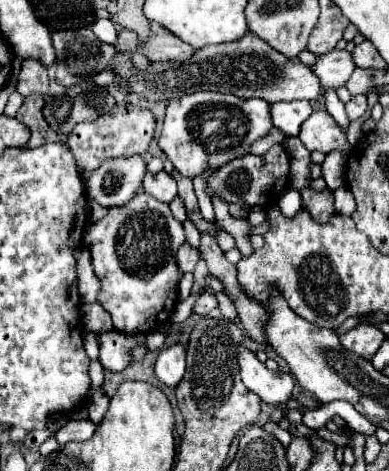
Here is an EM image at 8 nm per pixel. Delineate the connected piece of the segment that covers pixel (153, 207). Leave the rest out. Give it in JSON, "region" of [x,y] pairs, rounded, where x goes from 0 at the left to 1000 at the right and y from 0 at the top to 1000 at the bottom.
{"region":[[[357,408],[321,437],[280,442],[275,459],[229,476],[213,514],[234,531],[239,577],[260,599],[254,645],[285,667],[306,705],[393,705],[440,675],[465,594],[450,539],[476,514],[476,493],[424,429]]]}

